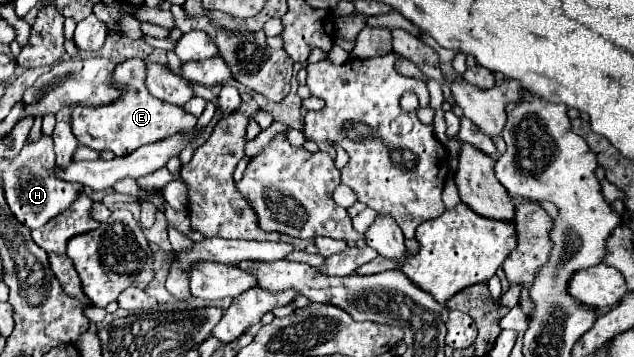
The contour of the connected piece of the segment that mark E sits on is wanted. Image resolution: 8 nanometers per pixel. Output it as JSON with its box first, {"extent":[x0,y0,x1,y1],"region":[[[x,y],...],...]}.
{"extent":[69,59,197,157],"region":[[[127,59],[119,63],[115,67],[113,81],[115,85],[119,85],[119,101],[113,101],[111,105],[97,105],[95,109],[87,109],[87,105],[75,105],[75,109],[69,109],[73,135],[81,145],[87,145],[95,151],[109,149],[117,157],[121,157],[145,143],[155,143],[169,135],[193,129],[193,125],[197,123],[197,117],[187,113],[183,107],[159,101],[149,95],[143,85],[145,73],[141,59]]]}

